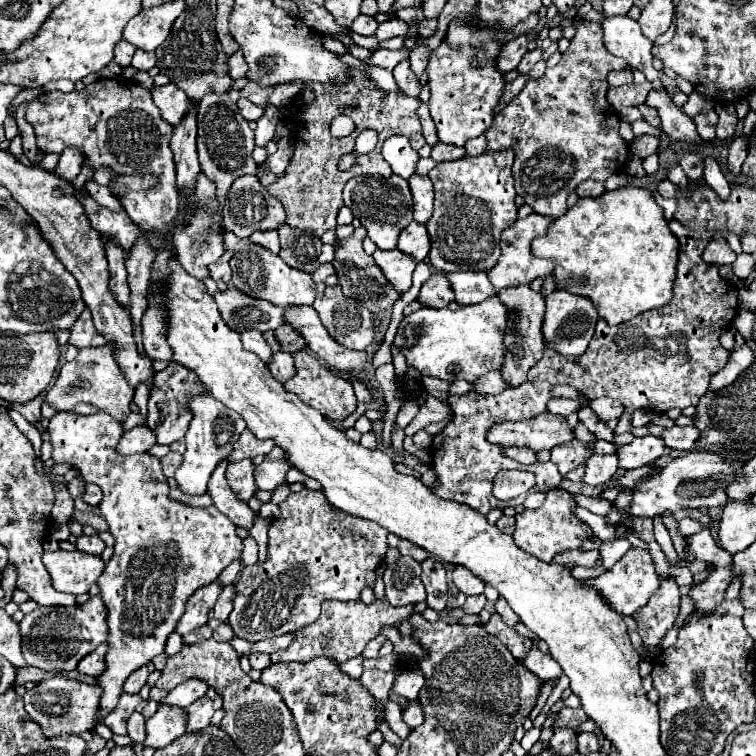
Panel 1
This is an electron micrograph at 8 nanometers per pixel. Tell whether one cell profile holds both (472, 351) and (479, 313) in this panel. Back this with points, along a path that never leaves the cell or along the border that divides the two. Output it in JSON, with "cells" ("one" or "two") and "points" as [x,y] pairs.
{"cells":"one","points":[[475,334]]}

